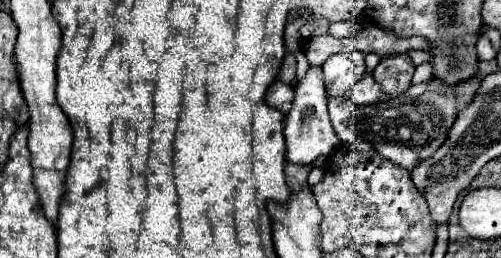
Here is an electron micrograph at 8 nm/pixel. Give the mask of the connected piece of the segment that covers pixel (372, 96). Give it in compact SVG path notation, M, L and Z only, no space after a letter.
M366 72L352 88L346 93L346 97L354 104L374 104L378 100L386 100L388 96L384 96L380 92L380 86L376 84L376 80L372 78L370 72Z

